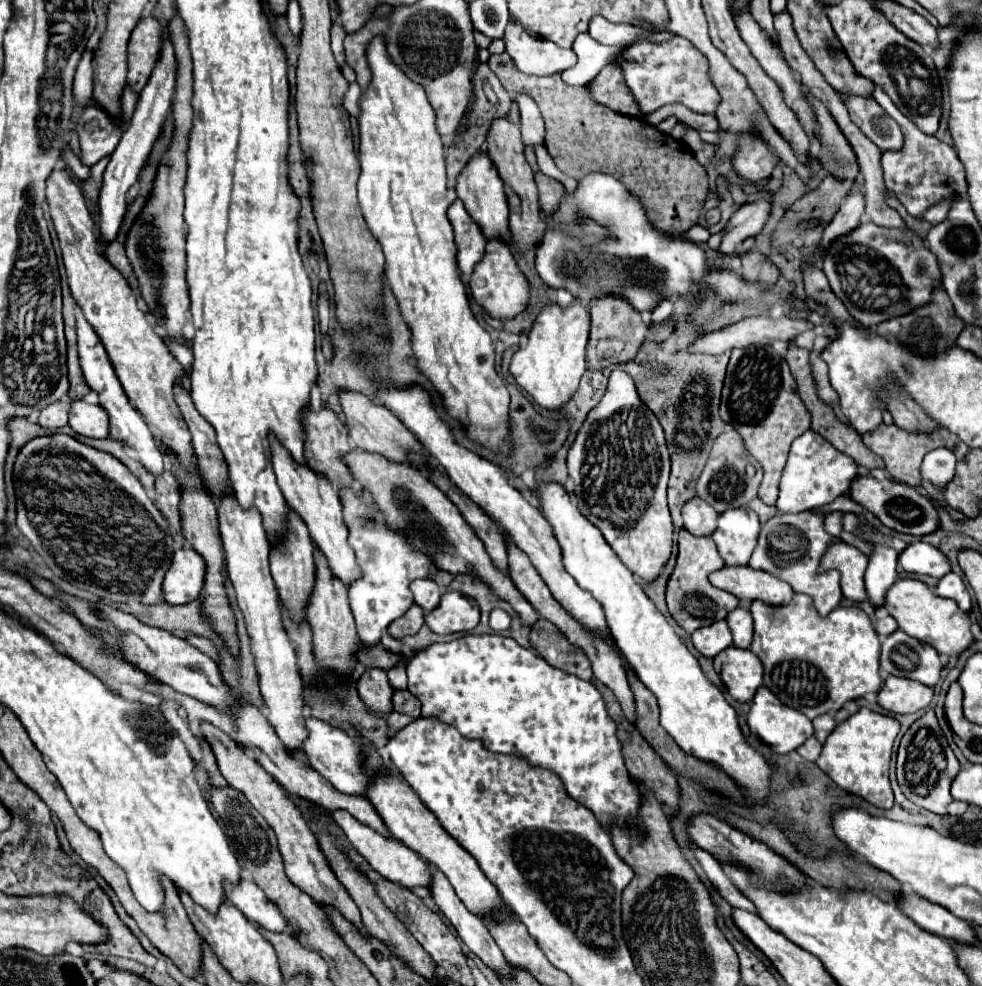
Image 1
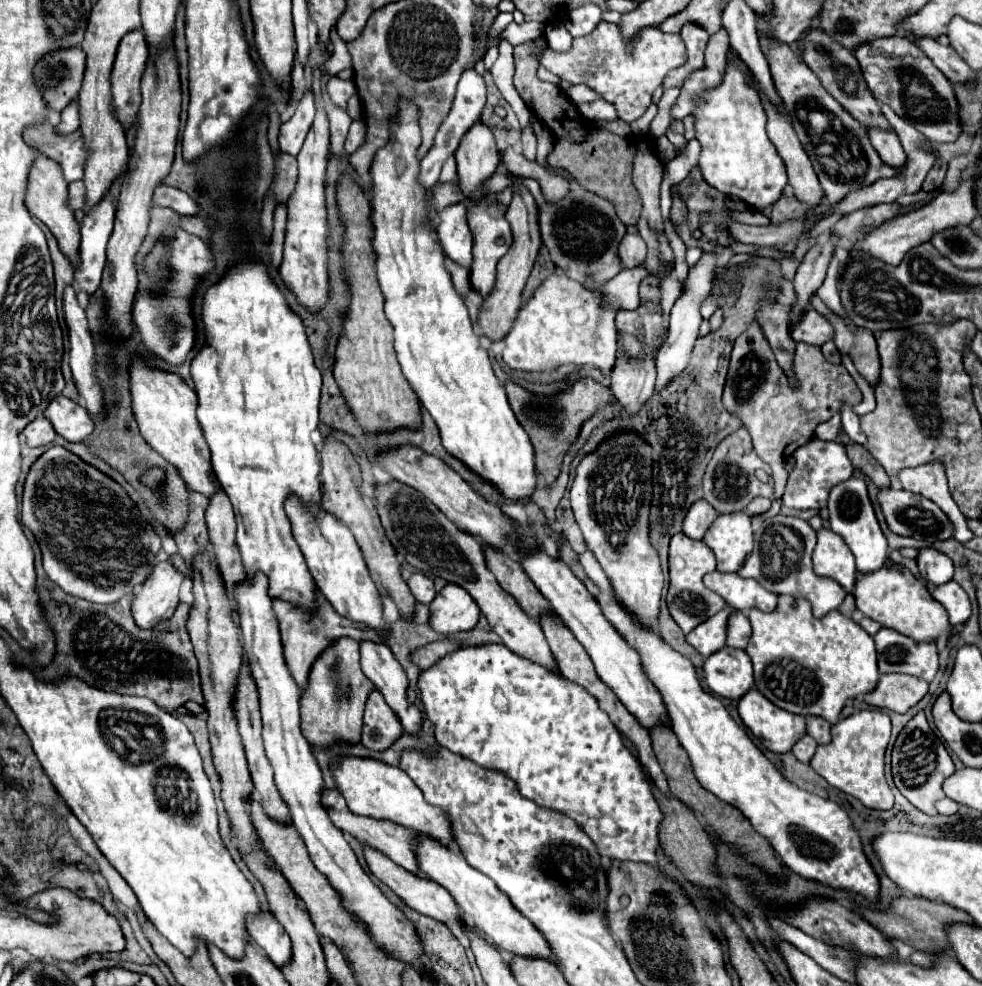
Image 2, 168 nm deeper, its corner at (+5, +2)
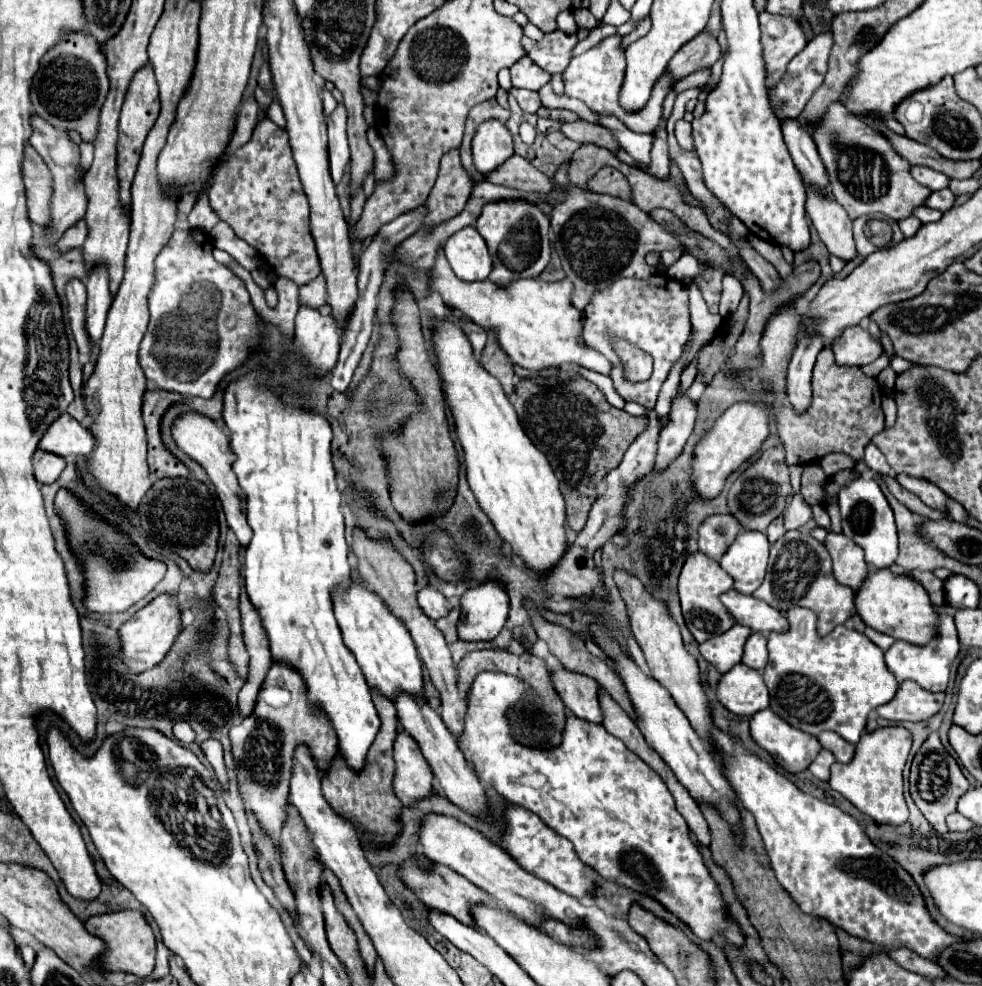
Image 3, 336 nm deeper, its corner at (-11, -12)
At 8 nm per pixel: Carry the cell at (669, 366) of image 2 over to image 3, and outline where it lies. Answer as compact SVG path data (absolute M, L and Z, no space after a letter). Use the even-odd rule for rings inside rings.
M684 394L674 398L670 410L670 424L660 432L660 444L656 452L656 472L664 472L676 456L680 456L688 436L692 434L696 420L696 404L692 404Z

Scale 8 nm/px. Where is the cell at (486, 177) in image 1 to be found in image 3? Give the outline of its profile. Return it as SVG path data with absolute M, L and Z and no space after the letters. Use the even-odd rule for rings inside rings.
M486 120L478 126L472 138L472 156L482 174L492 172L512 154L512 134L500 120Z

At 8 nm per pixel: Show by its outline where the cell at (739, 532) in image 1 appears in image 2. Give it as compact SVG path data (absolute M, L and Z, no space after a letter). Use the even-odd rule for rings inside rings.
M746 512L720 514L708 528L704 542L716 554L720 572L738 572L754 544L750 516Z

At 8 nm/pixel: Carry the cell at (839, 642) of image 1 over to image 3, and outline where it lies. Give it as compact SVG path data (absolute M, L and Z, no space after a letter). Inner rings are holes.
M792 608L786 618L790 622L788 632L768 634L770 660L764 668L764 682L770 690L770 710L812 736L832 730L856 744L868 714L890 702L898 690L896 678L886 668L884 652L864 634L846 626L836 626L824 638L818 636L816 614L808 608Z

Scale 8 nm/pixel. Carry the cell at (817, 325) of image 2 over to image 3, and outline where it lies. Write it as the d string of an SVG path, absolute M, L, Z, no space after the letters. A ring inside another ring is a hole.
M852 326L832 346L836 364L840 366L866 366L874 362L884 350L882 344L862 326Z

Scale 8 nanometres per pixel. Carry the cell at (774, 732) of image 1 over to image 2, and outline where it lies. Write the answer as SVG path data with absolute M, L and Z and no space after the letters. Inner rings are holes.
M756 688L738 702L738 714L746 728L772 752L788 752L806 734L806 718L772 706Z

